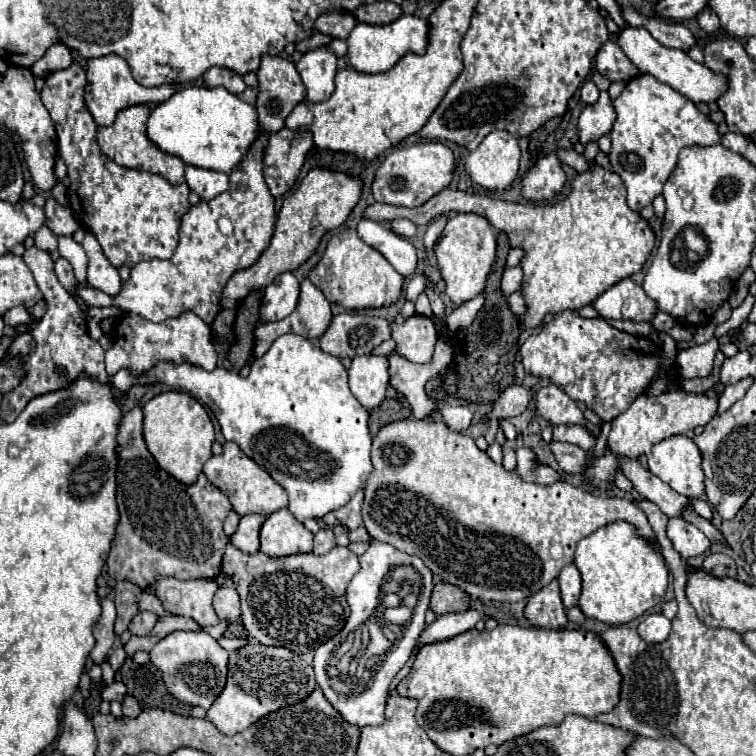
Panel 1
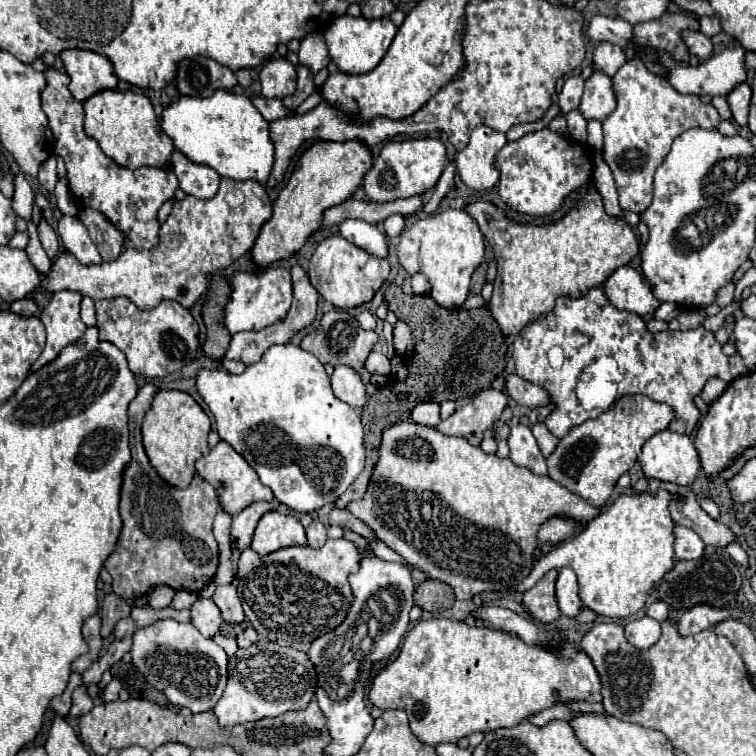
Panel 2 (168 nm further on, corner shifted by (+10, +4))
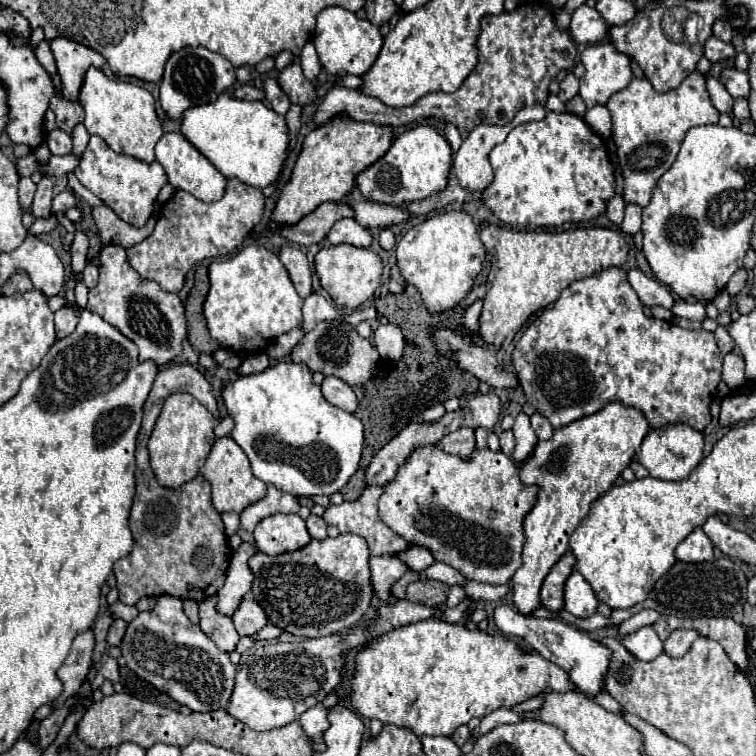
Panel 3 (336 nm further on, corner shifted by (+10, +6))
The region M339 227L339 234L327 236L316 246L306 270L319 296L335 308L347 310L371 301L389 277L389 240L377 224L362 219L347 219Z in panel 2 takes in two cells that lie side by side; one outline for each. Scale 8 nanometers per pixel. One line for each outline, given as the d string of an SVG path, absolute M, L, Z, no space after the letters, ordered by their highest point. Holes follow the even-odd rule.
M347 219L340 223L339 227L339 235L356 247L364 249L370 255L387 258L389 240L382 230L378 229L377 224L366 223L362 219Z
M333 234L316 246L306 270L319 296L332 303L335 308L347 310L366 304L374 298L374 294L389 277L390 264L387 258L370 255L342 235Z

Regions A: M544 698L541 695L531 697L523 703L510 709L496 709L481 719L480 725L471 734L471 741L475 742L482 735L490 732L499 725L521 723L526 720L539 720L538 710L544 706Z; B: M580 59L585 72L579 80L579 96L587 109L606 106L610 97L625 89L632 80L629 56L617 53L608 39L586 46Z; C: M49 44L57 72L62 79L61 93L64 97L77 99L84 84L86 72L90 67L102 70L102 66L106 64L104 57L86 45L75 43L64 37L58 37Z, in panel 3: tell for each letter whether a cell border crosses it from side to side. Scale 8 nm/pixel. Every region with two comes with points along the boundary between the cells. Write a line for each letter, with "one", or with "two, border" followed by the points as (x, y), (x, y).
A: two, border (510, 708), (518, 712), (524, 710), (537, 711)
B: one
C: one

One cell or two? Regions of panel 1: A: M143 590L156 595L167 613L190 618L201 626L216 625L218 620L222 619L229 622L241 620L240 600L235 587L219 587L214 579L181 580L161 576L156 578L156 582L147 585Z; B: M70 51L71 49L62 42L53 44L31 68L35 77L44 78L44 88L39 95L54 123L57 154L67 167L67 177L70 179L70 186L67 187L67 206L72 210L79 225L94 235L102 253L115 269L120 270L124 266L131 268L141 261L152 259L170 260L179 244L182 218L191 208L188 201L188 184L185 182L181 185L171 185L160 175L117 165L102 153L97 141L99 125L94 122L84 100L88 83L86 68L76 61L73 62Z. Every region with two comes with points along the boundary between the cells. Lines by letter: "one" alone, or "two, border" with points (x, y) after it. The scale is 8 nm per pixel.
A: two, border (219, 587), (212, 597), (212, 608), (219, 619)
B: two, border (73, 62), (64, 68), (53, 70), (44, 78)

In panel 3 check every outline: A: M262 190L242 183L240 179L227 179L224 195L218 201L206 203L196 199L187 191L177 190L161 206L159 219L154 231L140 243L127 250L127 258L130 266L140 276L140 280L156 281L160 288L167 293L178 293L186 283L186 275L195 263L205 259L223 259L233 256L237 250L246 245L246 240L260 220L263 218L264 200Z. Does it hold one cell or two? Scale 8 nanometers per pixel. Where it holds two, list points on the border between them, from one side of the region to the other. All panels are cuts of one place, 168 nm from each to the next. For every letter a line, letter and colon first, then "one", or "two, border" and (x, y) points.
A: one

